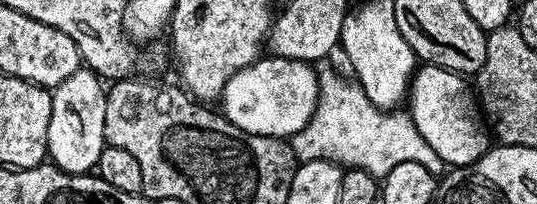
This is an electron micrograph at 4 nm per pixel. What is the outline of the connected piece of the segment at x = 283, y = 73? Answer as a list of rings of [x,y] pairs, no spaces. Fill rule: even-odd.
[[[262,56],[250,66],[236,71],[224,84],[220,112],[244,132],[289,140],[314,116],[317,100],[318,74],[311,63]]]

